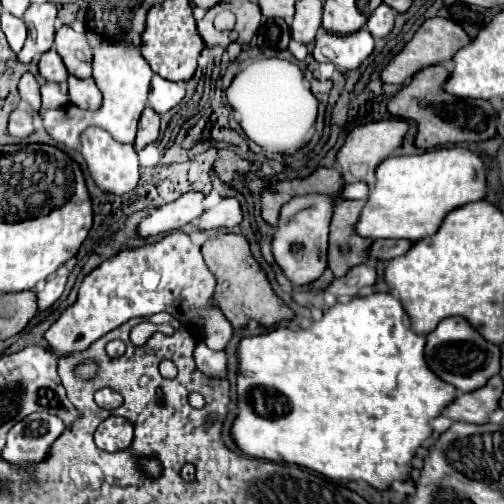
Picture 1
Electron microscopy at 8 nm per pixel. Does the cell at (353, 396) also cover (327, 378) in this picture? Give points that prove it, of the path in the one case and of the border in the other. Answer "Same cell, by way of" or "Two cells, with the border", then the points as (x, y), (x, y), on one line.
Same cell, by way of (340, 390)

